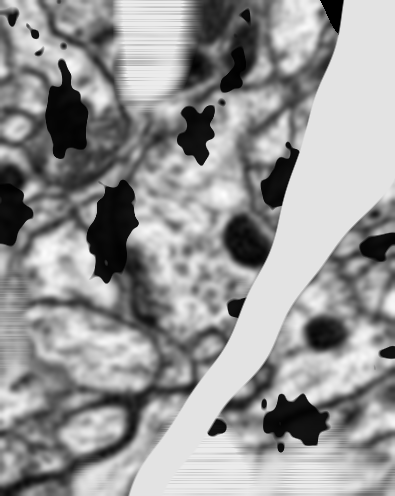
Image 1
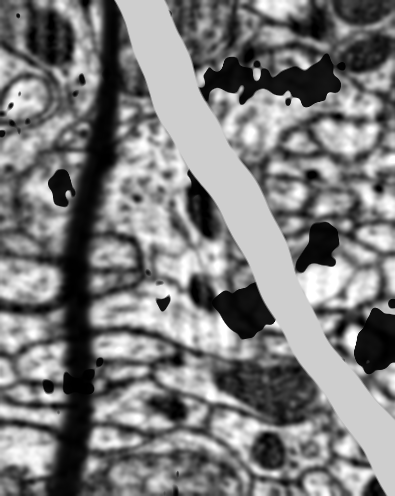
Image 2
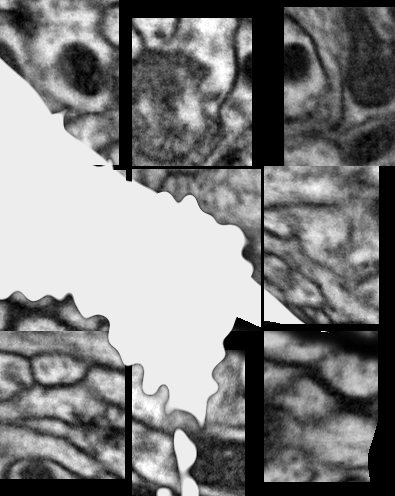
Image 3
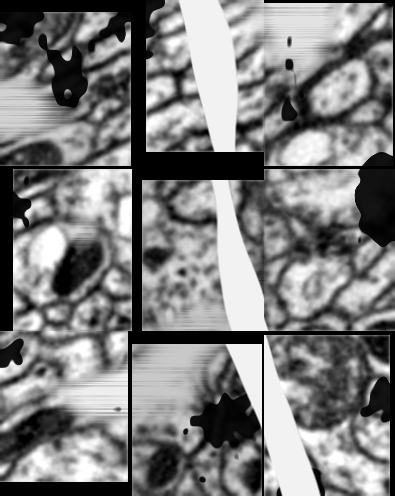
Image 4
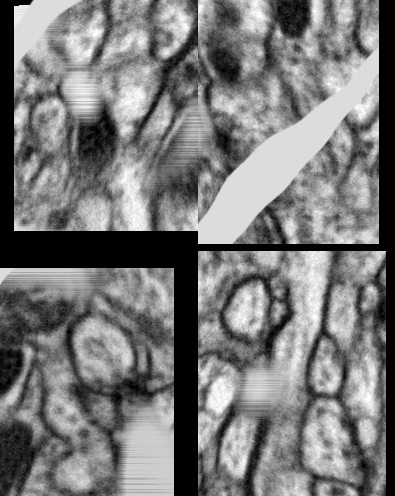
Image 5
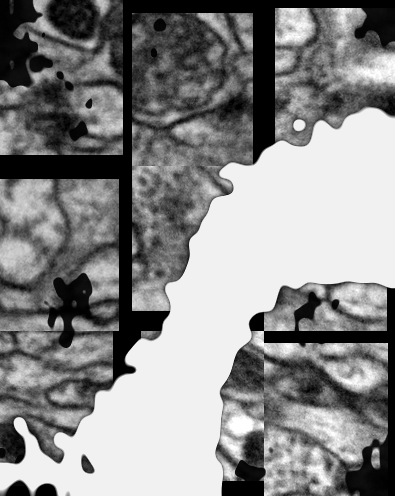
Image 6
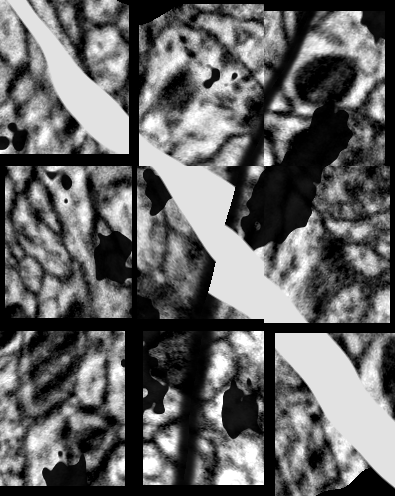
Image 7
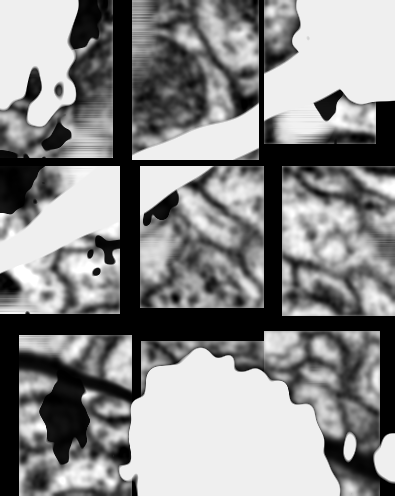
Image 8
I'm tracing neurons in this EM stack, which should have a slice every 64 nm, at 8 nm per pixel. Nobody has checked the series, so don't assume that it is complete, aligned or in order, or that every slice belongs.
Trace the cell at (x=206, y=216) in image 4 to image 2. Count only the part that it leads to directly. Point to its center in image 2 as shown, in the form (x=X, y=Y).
(x=108, y=252)

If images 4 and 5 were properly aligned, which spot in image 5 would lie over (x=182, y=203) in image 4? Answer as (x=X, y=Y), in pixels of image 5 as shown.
(x=254, y=291)

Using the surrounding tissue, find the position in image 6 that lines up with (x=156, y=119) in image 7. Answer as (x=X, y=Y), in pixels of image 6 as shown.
(x=6, y=249)

